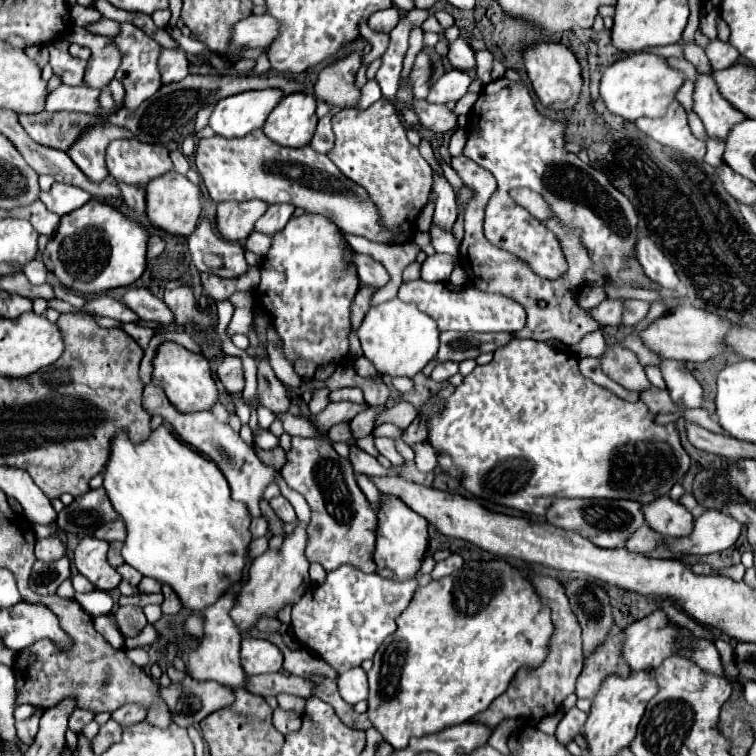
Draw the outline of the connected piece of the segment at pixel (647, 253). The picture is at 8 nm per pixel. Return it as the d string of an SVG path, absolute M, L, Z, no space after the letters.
M648 236L638 238L638 262L642 264L644 272L656 280L664 288L676 288L678 286L678 276L670 264L670 260L664 256L664 252L650 240Z

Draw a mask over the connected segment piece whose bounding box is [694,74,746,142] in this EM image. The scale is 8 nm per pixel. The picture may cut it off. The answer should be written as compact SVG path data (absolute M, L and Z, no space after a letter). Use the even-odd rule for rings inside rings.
M698 74L694 90L694 110L702 118L708 136L722 142L726 140L734 124L746 120L742 112L736 112L736 108L728 100L724 100L724 96L716 88L716 82L706 74Z

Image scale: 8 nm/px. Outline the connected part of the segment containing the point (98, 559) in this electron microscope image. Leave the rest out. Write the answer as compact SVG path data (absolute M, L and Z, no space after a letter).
M86 536L74 550L74 564L82 576L86 576L98 590L112 592L118 588L122 576L108 564L106 552L110 544L94 536Z

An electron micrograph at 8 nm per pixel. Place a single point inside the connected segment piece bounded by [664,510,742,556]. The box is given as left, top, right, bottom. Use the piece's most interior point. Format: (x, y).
(713, 531)

